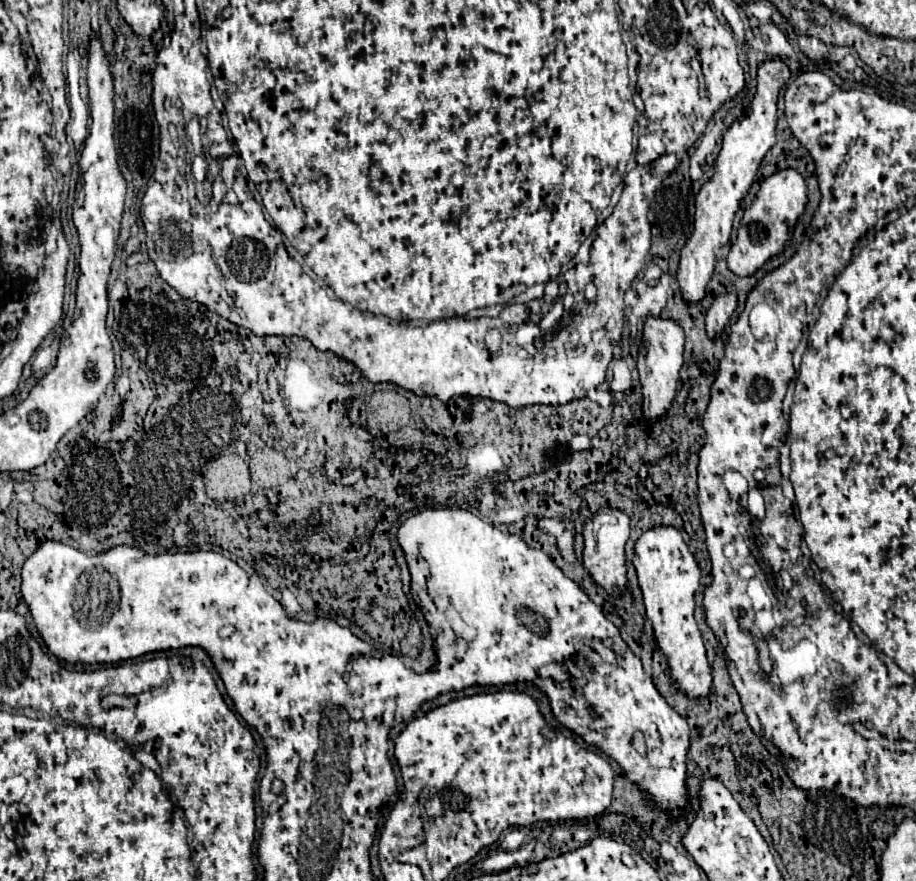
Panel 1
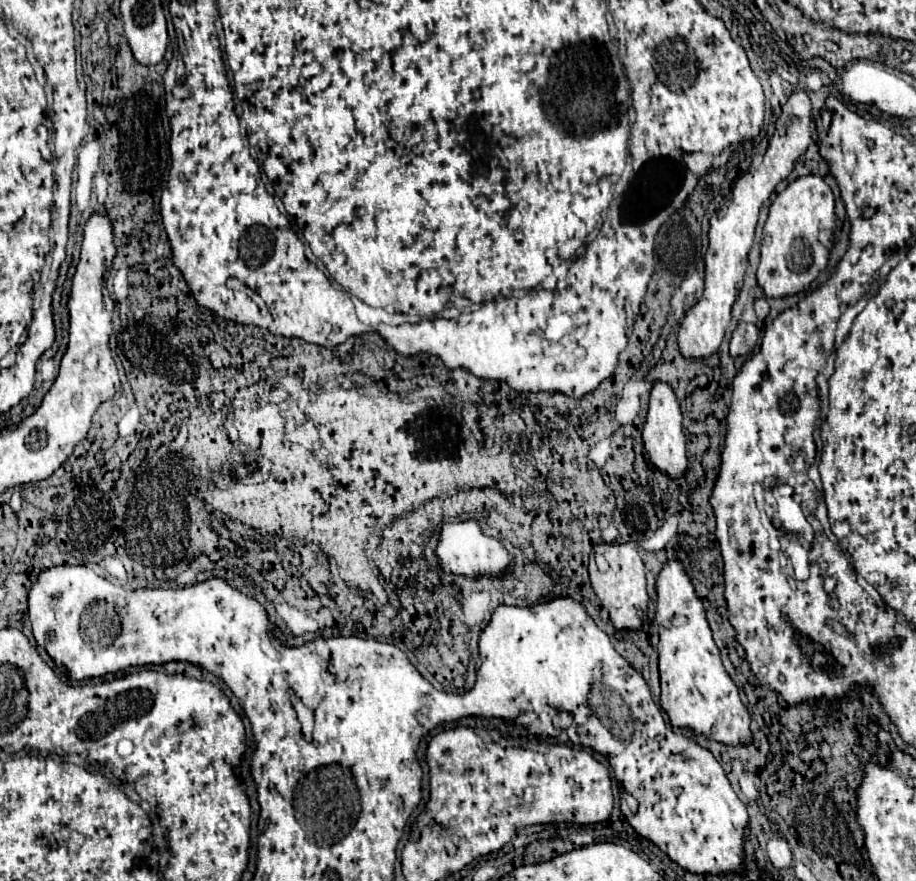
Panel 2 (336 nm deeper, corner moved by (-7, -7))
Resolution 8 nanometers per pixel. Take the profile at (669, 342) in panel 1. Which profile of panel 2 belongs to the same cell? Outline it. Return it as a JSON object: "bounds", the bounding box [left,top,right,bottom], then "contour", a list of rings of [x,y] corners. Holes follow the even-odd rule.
{"bounds":[643,381,689,479],"contour":[[[657,381],[651,391],[651,403],[647,413],[647,423],[643,429],[643,443],[649,453],[651,463],[663,473],[669,475],[669,479],[679,479],[689,469],[689,459],[685,451],[685,435],[683,435],[683,415],[679,409],[679,401],[673,393],[673,389],[667,383]]]}

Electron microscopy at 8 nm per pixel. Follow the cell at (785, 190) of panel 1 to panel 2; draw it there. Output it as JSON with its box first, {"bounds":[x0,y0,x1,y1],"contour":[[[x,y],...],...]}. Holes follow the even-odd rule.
{"bounds":[757,175,835,297],"contour":[[[807,175],[789,183],[771,203],[763,227],[761,263],[757,269],[757,281],[763,293],[767,297],[787,297],[805,291],[829,261],[829,247],[819,241],[819,233],[823,229],[833,231],[835,225],[835,199],[831,187],[821,177]]]}

